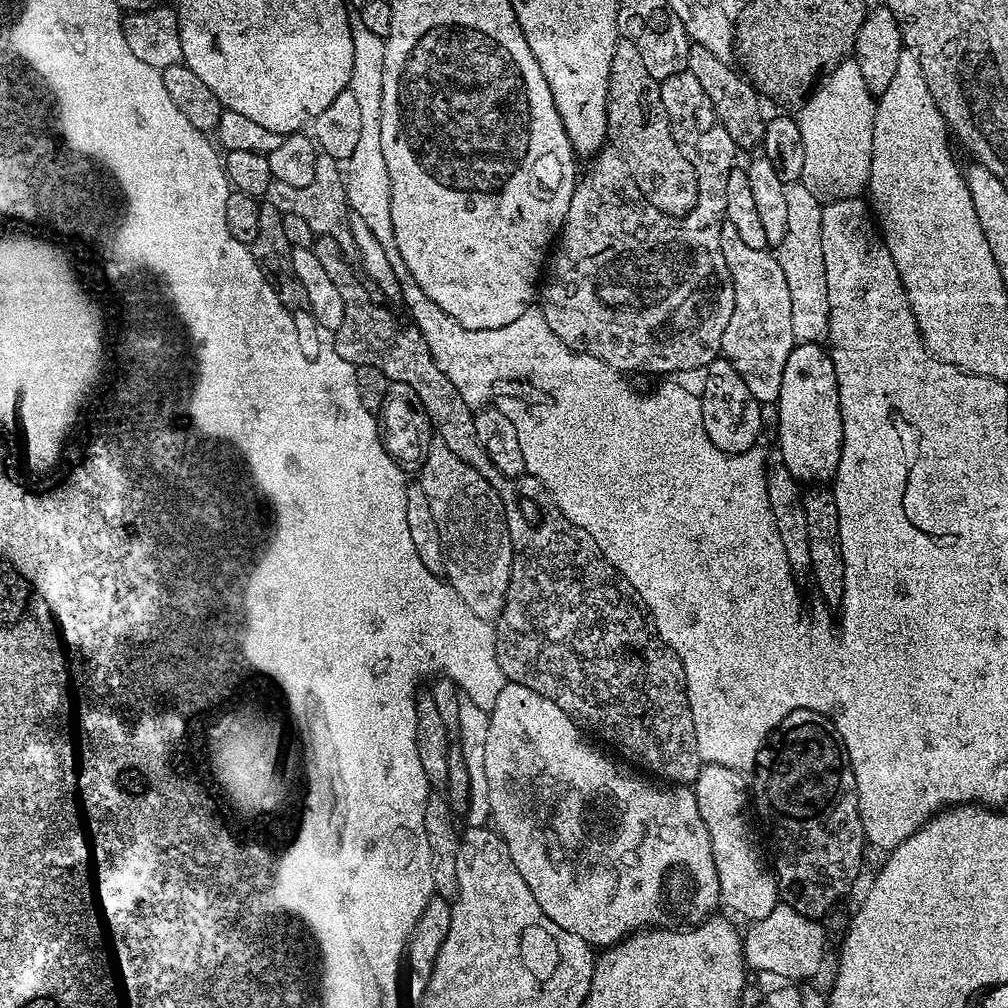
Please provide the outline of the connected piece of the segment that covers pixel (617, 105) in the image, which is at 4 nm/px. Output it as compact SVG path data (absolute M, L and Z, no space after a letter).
M620 38L614 46L614 58L610 61L610 78L608 79L608 138L617 156L622 158L624 166L630 170L640 195L655 206L665 218L684 216L698 202L698 182L694 174L694 166L686 162L686 154L674 142L672 127L666 114L666 106L662 106L660 81L655 80L642 63L642 54L638 54L638 46L634 42Z

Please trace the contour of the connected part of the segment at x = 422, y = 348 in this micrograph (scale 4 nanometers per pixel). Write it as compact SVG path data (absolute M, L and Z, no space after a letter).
M316 236L311 247L318 262L322 262L330 282L334 282L338 294L342 294L342 306L344 307L342 326L334 333L337 354L346 358L346 362L356 366L374 366L382 370L382 374L386 374L386 378L391 383L410 386L410 390L418 394L418 402L422 402L426 410L435 439L444 444L453 454L458 454L462 462L472 464L474 470L478 470L478 474L482 474L482 478L486 478L486 482L490 482L490 486L496 492L507 493L506 490L510 484L509 477L503 476L494 466L494 462L490 462L486 450L478 446L478 434L474 434L473 409L462 400L462 395L458 394L458 390L454 388L449 378L438 370L419 330L413 326L403 328L392 317L391 307L370 302L357 269L355 267L352 269L340 257L339 244L335 236Z

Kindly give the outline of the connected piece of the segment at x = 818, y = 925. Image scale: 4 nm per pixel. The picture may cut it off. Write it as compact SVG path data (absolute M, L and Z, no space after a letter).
M777 902L766 918L753 920L747 925L748 933L745 931L742 936L745 965L767 972L772 978L776 974L794 975L802 982L819 977L820 967L824 964L824 926L819 920L798 914L791 903Z

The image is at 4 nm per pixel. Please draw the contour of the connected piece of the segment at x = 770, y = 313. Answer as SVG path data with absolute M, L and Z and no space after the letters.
M725 223L722 226L722 234L720 235L722 242L722 258L726 260L726 266L730 272L732 286L734 288L734 314L730 314L730 322L726 322L726 330L722 333L722 346L720 347L723 359L728 360L734 366L734 370L738 370L738 374L742 374L742 382L746 382L746 386L750 390L750 394L754 394L754 398L759 404L775 404L780 399L780 391L782 390L782 370L786 370L786 358L790 358L790 350L797 343L794 334L790 330L790 290L786 287L786 277L782 275L782 266L779 259L775 255L771 256L771 251L754 250L750 246L746 246L746 242L742 242L742 238L738 238L738 230L734 230L734 226Z

